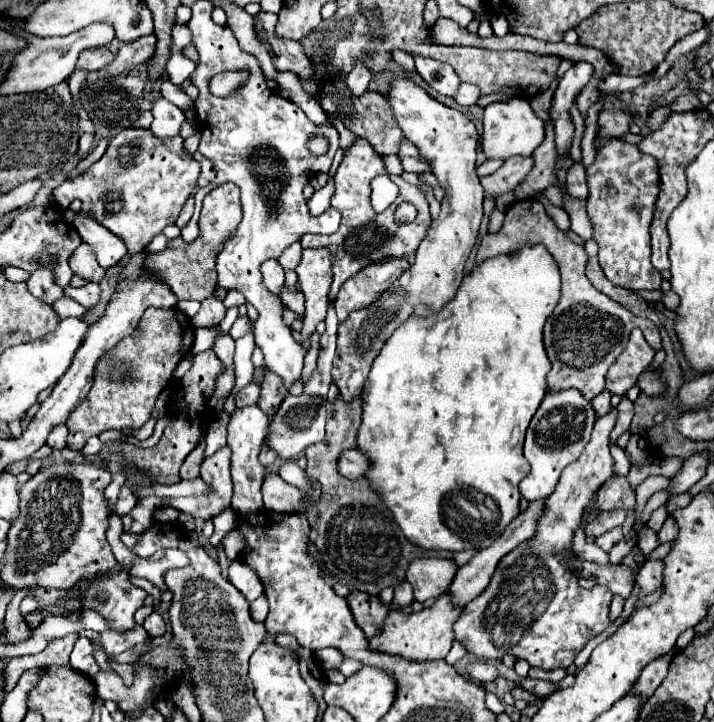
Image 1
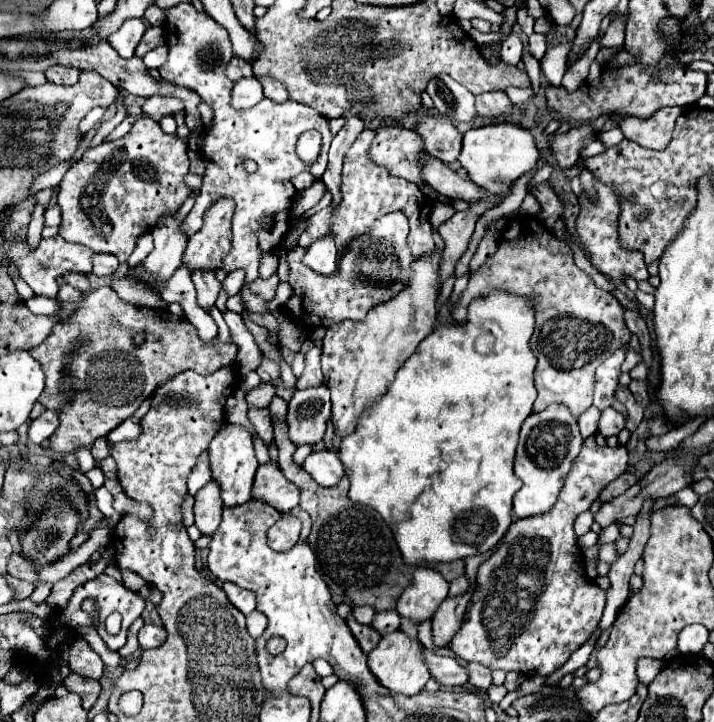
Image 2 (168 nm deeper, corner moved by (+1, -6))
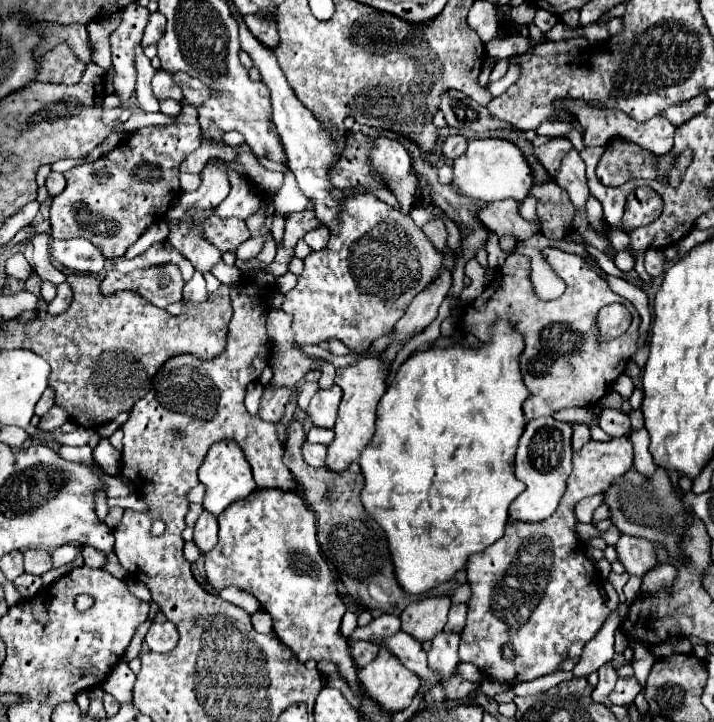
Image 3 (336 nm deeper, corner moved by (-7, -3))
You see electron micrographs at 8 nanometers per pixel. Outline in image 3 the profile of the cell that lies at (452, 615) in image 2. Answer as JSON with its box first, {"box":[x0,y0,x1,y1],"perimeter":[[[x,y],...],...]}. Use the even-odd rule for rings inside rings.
{"box":[428,631,458,681],"perimeter":[[[440,631],[440,635],[434,637],[434,645],[428,653],[428,665],[436,669],[444,681],[452,677],[454,667],[458,665],[458,643],[458,631]]]}

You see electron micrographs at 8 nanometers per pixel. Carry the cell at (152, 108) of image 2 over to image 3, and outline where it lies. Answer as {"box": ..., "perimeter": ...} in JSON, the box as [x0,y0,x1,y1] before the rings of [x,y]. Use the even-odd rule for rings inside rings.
{"box":[152,69,184,101],"perimeter":[[[162,69],[156,71],[156,75],[152,79],[152,89],[154,89],[156,99],[176,99],[176,101],[184,99],[180,87],[172,81],[172,75]]]}

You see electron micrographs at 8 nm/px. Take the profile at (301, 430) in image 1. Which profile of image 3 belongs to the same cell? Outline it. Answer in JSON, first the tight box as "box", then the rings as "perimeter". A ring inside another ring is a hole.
{"box":[306,385,342,429],"perimeter":[[[332,385],[330,389],[320,389],[312,401],[310,407],[306,411],[308,421],[314,427],[324,427],[324,429],[332,429],[336,423],[336,413],[338,413],[338,405],[342,399],[342,391],[338,385]]]}

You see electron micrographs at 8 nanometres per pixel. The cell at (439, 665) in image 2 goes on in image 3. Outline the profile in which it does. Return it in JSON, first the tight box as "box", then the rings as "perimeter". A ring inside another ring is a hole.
{"box":[370,631,440,685],"perimeter":[[[400,631],[398,635],[392,635],[388,639],[370,639],[374,643],[384,643],[410,671],[414,671],[426,685],[436,685],[440,683],[440,675],[436,675],[430,667],[428,667],[428,659],[426,659],[426,651],[422,647],[422,643],[418,639],[412,639],[412,635]]]}

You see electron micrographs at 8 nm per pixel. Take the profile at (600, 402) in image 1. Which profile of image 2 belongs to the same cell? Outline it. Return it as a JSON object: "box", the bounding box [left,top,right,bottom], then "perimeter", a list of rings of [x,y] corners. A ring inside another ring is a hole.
{"box":[578,406,600,440],"perimeter":[[[592,406],[588,412],[584,412],[584,414],[580,416],[578,428],[580,428],[580,434],[582,434],[584,440],[586,440],[588,436],[596,434],[596,422],[598,422],[598,418],[600,418],[600,410],[596,410],[594,406]]]}

